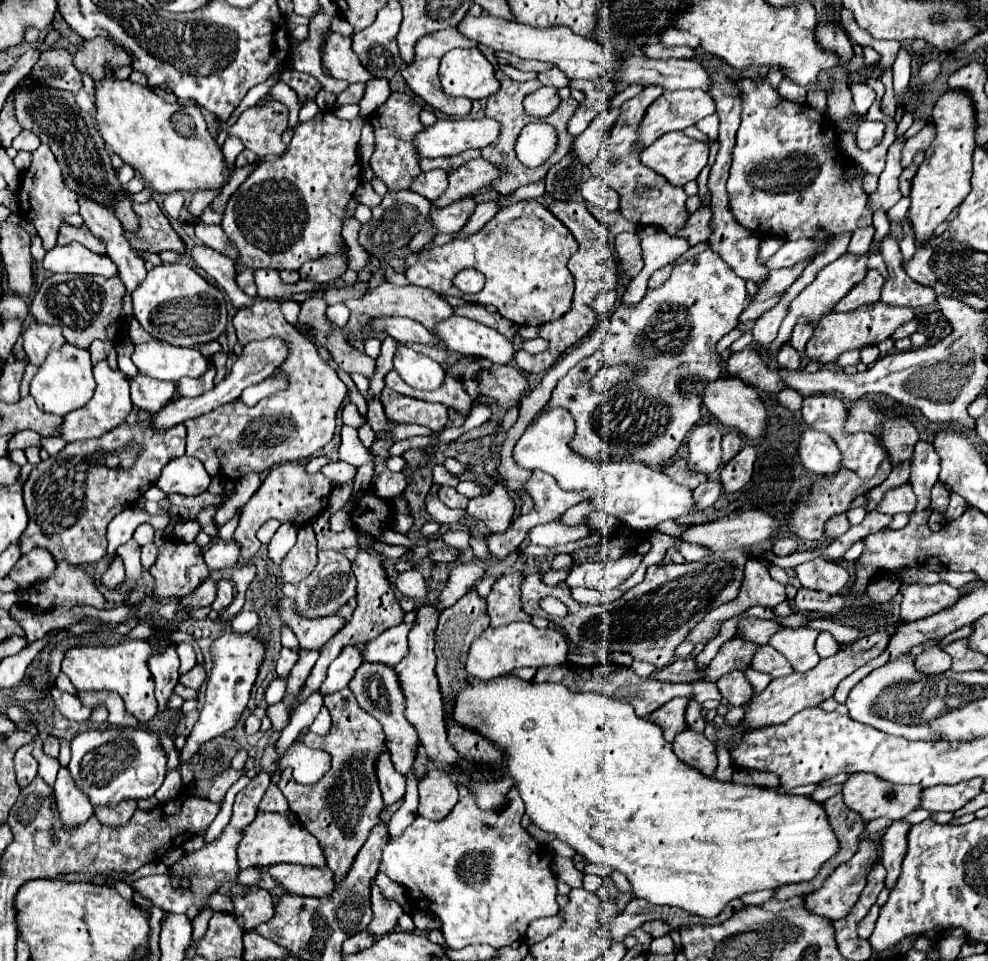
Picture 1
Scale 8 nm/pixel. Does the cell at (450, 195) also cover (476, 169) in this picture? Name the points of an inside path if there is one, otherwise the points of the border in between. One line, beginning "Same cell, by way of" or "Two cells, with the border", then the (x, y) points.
Same cell, by way of (467, 186)

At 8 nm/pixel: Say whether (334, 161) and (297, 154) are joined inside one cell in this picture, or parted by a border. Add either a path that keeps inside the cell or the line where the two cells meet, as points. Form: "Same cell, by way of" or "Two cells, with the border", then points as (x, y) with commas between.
Same cell, by way of (333, 156)

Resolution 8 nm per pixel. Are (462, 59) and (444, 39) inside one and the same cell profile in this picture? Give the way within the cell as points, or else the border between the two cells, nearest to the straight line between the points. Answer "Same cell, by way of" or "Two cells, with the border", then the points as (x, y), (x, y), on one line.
Two cells, with the border (471, 101), (465, 97), (454, 97), (450, 94), (445, 94), (438, 77), (438, 71), (441, 60), (447, 52), (457, 48), (469, 49), (478, 47)

